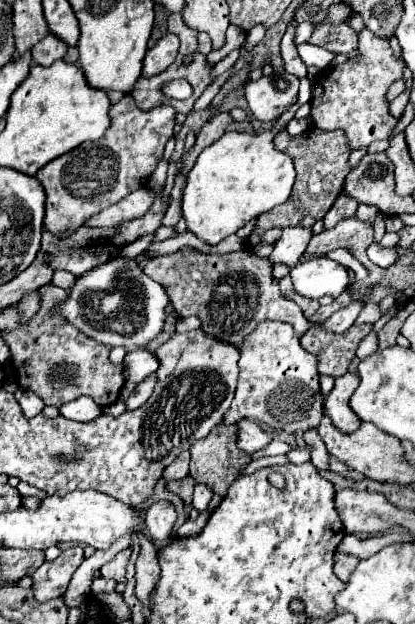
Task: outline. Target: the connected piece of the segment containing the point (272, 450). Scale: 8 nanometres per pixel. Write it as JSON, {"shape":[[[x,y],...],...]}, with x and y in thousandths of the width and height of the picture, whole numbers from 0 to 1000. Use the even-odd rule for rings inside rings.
{"shape":[[[658,705],[648,710],[636,720],[619,723],[605,729],[607,737],[619,737],[634,731],[665,731],[665,729],[687,729],[694,726],[704,716],[684,708],[672,705]]]}

